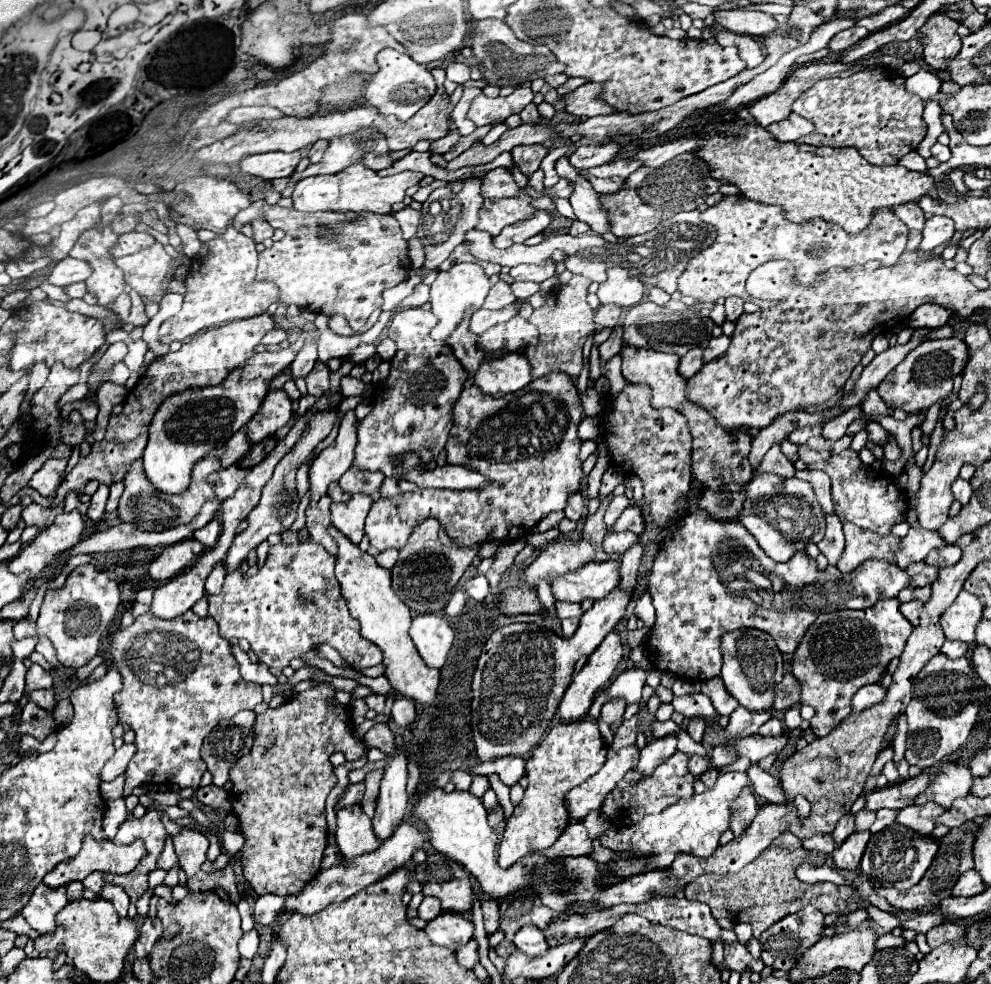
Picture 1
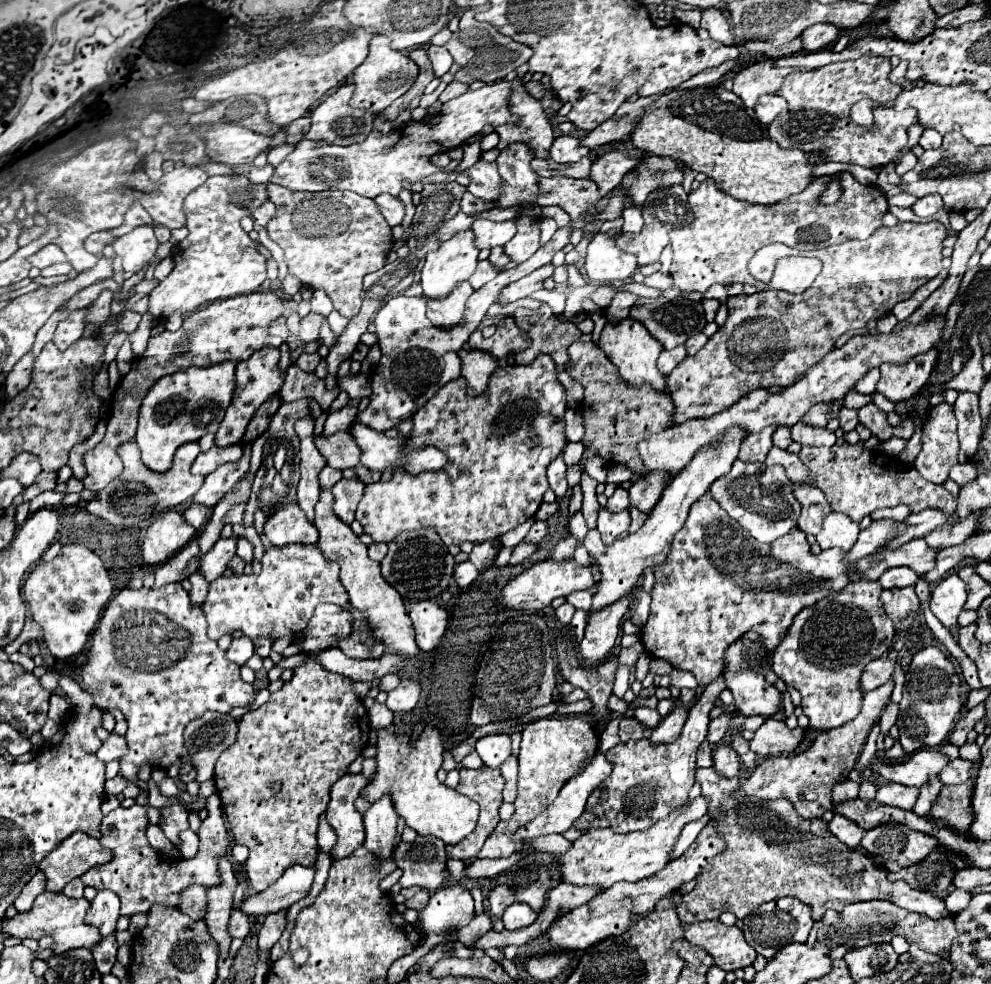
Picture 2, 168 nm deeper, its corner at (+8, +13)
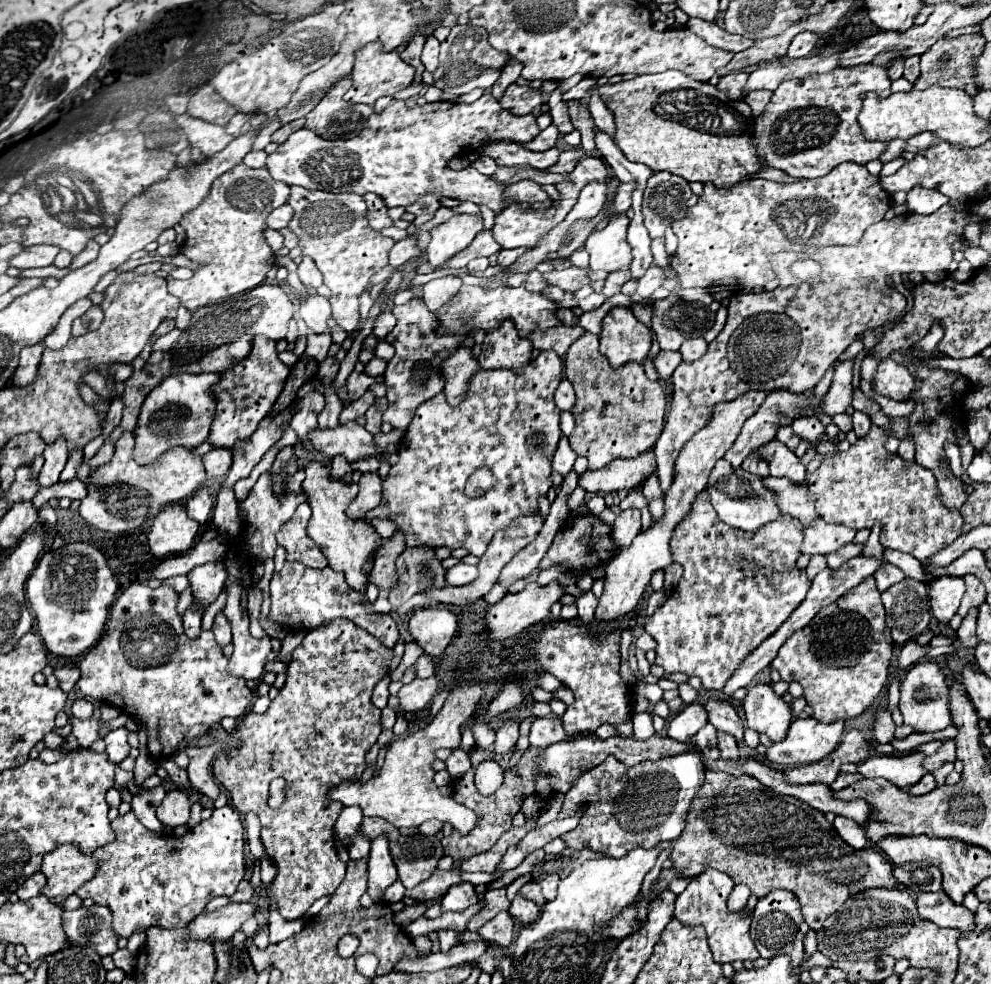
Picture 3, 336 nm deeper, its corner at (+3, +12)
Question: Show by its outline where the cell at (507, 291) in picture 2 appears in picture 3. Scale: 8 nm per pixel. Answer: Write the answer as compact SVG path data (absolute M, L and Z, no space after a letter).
M569 266L569 268L563 268L563 270L553 270L549 274L543 274L543 278L547 280L547 284L553 284L553 286L561 286L563 290L579 290L581 286L589 284L589 272L585 268L579 268L579 266Z

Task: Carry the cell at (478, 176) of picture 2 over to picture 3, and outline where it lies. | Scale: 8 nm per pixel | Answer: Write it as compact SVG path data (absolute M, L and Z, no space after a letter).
M483 94L473 104L435 102L435 104L423 104L423 106L413 106L413 108L407 108L403 100L393 100L381 114L373 112L367 118L367 130L363 130L359 136L351 140L325 140L325 138L315 136L307 128L293 132L283 144L279 144L279 148L273 154L267 156L267 168L275 180L281 180L291 186L295 184L295 186L313 188L313 190L345 190L345 192L355 192L355 194L373 192L381 196L389 208L391 206L409 206L425 194L438 194L459 200L459 202L469 200L475 204L487 204L495 214L499 214L503 208L513 203L513 200L503 200L505 186L497 184L491 176L477 172L473 166L455 172L447 166L447 162L455 156L477 152L483 146L487 146L489 142L511 140L519 144L527 144L533 138L537 138L539 132L541 130L533 114L525 114L525 116L509 114L501 108L501 104L491 94Z

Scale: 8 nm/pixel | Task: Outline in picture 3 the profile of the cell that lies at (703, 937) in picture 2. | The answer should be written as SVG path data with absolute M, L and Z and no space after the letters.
M705 870L697 878L689 882L683 894L677 896L675 902L675 918L681 920L683 924L689 926L703 926L707 930L707 940L709 948L713 954L713 960L719 964L725 962L735 962L735 960L757 960L759 952L749 936L749 926L751 926L751 912L747 918L741 916L741 912L729 912L727 910L727 898L733 890L735 882L719 872L719 870Z

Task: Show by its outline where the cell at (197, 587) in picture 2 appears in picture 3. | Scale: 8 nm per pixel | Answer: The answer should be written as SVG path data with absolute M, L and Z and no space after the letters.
M189 608L183 616L183 628L189 638L197 638L197 634L201 632L201 612L195 612L193 608Z

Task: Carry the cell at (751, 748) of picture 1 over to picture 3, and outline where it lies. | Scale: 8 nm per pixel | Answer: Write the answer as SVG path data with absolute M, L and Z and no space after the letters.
M815 718L795 720L789 728L787 738L767 748L765 756L769 762L777 762L785 766L817 762L837 748L837 744L841 742L843 728L845 722L823 724Z

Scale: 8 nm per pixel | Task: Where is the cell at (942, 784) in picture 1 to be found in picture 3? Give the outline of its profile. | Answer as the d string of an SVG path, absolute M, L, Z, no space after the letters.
M913 752L905 756L873 756L857 766L863 778L885 778L899 788L909 788L919 782L925 774L923 770L925 754Z

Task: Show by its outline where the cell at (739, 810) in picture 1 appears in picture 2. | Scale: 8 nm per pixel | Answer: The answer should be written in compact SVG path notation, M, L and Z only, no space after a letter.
M722 743L714 751L714 769L716 769L716 773L720 773L726 779L740 777L740 761L738 761L736 751L730 745Z

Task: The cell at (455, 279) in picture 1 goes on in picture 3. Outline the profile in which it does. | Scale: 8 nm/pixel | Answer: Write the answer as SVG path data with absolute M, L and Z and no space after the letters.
M457 214L453 218L449 218L447 222L435 226L431 230L431 242L427 246L427 260L429 260L429 264L435 266L435 268L441 268L453 254L457 254L459 250L467 248L481 230L483 230L483 220L481 220L479 214Z

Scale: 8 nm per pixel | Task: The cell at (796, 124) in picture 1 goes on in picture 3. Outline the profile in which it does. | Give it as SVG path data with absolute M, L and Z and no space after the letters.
M757 90L757 92L749 92L749 94L745 96L745 102L751 106L753 114L755 114L755 116L759 116L759 114L763 114L765 106L769 104L771 94L773 94L773 92L769 92L769 90Z

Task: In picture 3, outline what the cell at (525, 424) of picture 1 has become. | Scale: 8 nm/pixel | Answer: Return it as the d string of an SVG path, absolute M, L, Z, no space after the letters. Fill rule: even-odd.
M545 350L529 362L521 376L513 370L479 370L469 378L469 394L465 394L465 402L455 408L447 404L443 392L417 408L399 442L399 462L391 466L389 478L383 480L383 498L389 502L391 520L407 536L407 546L465 548L469 554L481 556L497 530L505 528L521 514L537 512L537 496L547 494L553 486L551 460L561 438L559 408L555 406L553 392L561 380L563 360L553 350ZM483 466L493 470L495 488L483 498L467 498L463 486L471 476L471 470Z

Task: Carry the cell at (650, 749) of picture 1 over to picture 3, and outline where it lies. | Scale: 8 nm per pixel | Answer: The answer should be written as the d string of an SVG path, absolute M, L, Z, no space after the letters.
M689 704L667 724L667 736L679 742L687 742L705 724L707 724L707 710L701 704Z

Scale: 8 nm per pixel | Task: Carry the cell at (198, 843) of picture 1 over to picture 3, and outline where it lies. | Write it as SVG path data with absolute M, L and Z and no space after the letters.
M169 790L163 802L157 808L157 818L165 826L183 826L189 820L189 808L193 802L197 802L199 792L193 790Z

